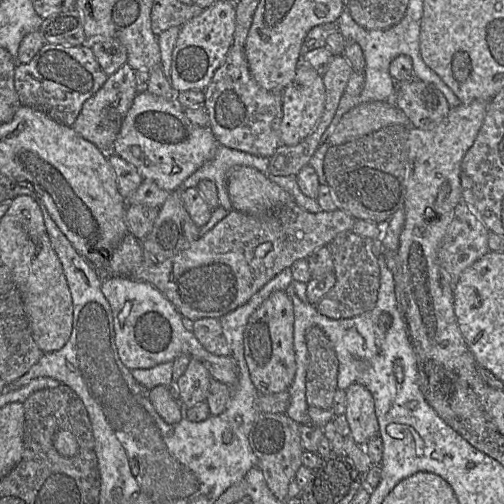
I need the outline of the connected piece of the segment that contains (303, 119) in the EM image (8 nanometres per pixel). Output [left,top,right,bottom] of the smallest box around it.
[280,62,325,146]

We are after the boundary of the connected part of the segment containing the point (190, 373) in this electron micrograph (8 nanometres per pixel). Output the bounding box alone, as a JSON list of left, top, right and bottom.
[170,359,211,409]

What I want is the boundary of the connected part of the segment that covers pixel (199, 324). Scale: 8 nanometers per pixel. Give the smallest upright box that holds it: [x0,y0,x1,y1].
[191,318,231,356]

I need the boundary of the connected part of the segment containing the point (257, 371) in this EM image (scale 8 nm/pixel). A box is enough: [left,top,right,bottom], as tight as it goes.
[243,291,296,394]

